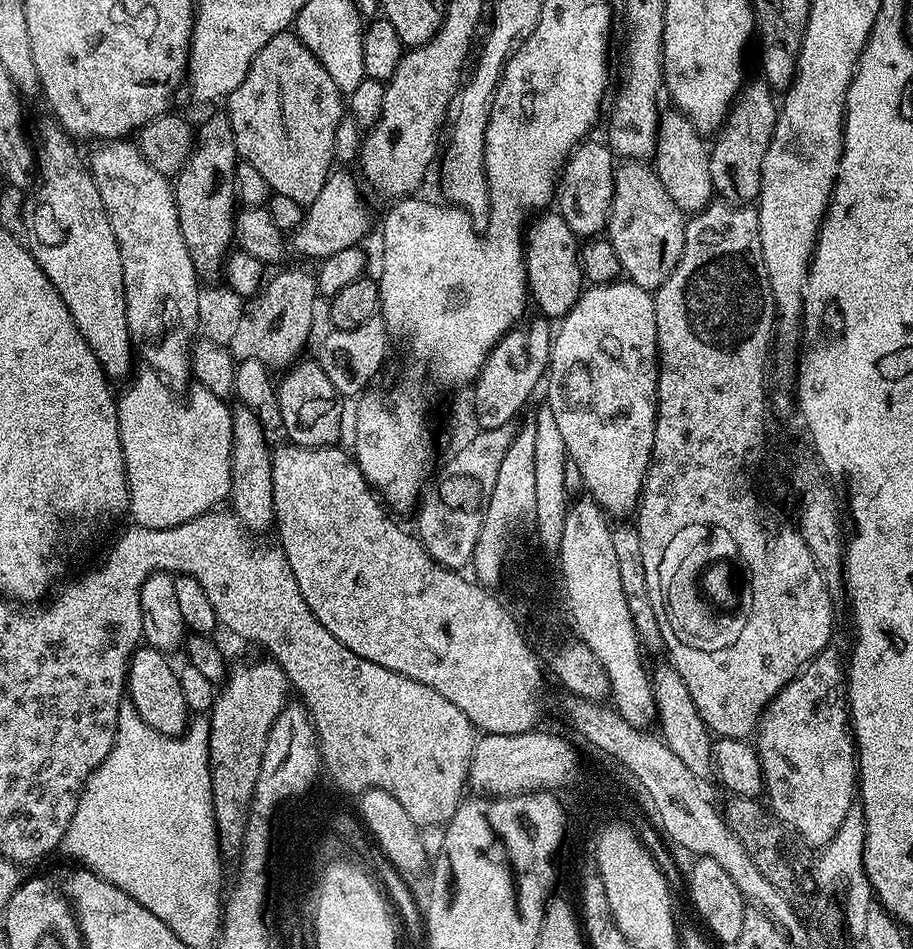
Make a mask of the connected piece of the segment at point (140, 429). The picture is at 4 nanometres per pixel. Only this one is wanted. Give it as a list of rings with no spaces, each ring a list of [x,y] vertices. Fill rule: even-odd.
[[[147,366],[137,367],[124,386],[124,393],[119,393],[116,402],[116,413],[128,475],[128,508],[136,519],[133,521],[141,528],[173,528],[182,522],[190,522],[193,516],[201,516],[223,505],[220,503],[229,499],[232,490],[233,409],[227,408],[221,397],[199,386],[189,387],[188,397],[179,400],[174,389]],[[188,483],[192,483],[196,491],[197,500],[193,508],[192,488]]]

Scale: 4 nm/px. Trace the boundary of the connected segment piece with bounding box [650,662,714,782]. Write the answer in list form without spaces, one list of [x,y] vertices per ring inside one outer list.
[[[664,662],[650,672],[652,693],[656,703],[656,720],[658,721],[659,735],[664,744],[674,750],[674,755],[683,762],[690,774],[694,774],[697,780],[704,782],[714,772],[712,762],[712,750],[714,747],[713,733],[704,725],[704,720],[698,714],[698,706],[694,706],[694,698],[690,698],[690,690],[686,690],[686,682],[682,682],[682,674],[673,668],[671,663]]]

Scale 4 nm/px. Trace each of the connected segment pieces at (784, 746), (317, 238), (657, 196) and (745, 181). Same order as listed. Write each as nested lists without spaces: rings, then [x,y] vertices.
[[[832,646],[823,648],[823,650],[768,703],[767,708],[764,710],[764,715],[760,717],[758,735],[754,740],[754,747],[760,757],[762,774],[764,775],[764,792],[766,793],[766,797],[768,796],[768,800],[766,799],[767,807],[770,809],[772,815],[777,816],[783,824],[789,824],[789,826],[802,837],[805,844],[816,850],[823,848],[825,844],[829,844],[834,838],[838,826],[842,826],[842,818],[846,818],[846,810],[850,810],[854,807],[854,797],[858,792],[856,746],[850,727],[848,697],[846,695],[846,664],[843,659],[840,661],[840,656],[834,649],[835,647]]]
[[[336,170],[329,175],[318,198],[307,205],[303,222],[291,233],[290,248],[300,256],[309,256],[313,262],[319,262],[330,258],[330,254],[338,254],[338,250],[357,247],[371,228],[372,216],[356,189],[355,178]]]
[[[630,160],[616,168],[612,210],[608,214],[606,238],[618,254],[621,273],[645,290],[661,288],[678,266],[684,252],[685,213],[674,206],[666,186],[651,163]]]
[[[763,79],[745,83],[737,97],[732,101],[727,116],[724,117],[720,131],[711,141],[710,178],[712,191],[721,201],[737,206],[748,206],[760,195],[762,182],[762,162],[772,141],[778,100]]]

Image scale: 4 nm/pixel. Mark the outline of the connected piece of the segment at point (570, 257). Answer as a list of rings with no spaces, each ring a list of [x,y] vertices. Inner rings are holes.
[[[548,210],[537,216],[540,217],[537,220],[535,217],[527,229],[524,245],[524,265],[528,271],[530,300],[545,312],[541,312],[545,317],[563,318],[577,304],[581,292],[586,288],[584,271],[580,269],[578,238],[572,233],[570,226],[566,226],[559,211]]]

